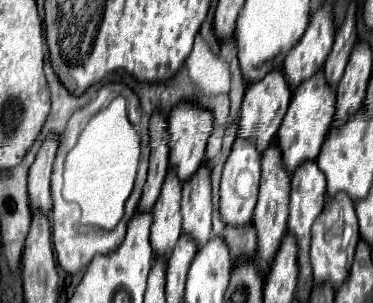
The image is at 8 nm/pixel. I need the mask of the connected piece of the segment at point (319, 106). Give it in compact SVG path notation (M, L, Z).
M316 72L310 80L300 84L300 88L294 90L290 108L282 120L282 126L278 130L278 148L282 152L282 162L286 170L292 174L304 160L316 160L322 148L322 142L330 130L332 118L334 118L334 106L336 106L336 92L328 86L324 72Z

